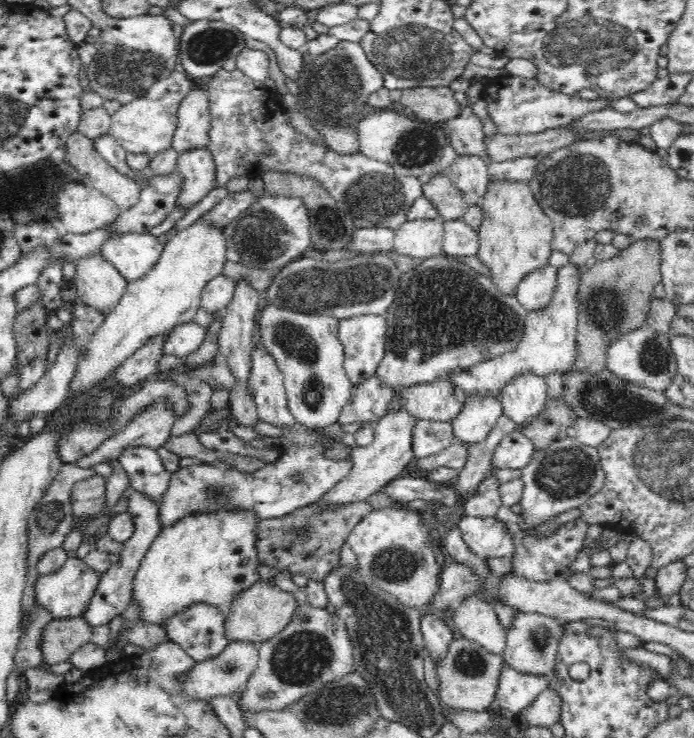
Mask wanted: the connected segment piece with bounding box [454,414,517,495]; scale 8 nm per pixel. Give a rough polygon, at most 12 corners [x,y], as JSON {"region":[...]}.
{"region":[[503,414],[483,442],[468,447],[454,482],[458,493],[477,491],[492,470],[496,448],[514,430]]}

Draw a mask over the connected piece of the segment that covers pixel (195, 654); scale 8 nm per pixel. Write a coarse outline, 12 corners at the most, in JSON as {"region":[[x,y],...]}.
{"region":[[192,603],[164,624],[196,663],[228,646],[225,612]]}

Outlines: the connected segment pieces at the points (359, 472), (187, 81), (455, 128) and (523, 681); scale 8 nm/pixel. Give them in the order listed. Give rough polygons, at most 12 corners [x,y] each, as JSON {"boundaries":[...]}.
{"boundaries":[[[403,407],[351,449],[353,466],[321,508],[368,501],[414,458],[418,418]],[[185,71],[122,105],[109,133],[127,153],[172,146],[178,108],[195,81]],[[462,107],[444,122],[448,144],[457,154],[491,162],[482,121]],[[505,663],[494,708],[513,719],[548,689],[549,675]]]}

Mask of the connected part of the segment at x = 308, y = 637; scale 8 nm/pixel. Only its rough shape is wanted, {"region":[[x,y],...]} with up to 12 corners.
{"region":[[298,604],[238,706],[284,710],[353,668],[346,623]]}

